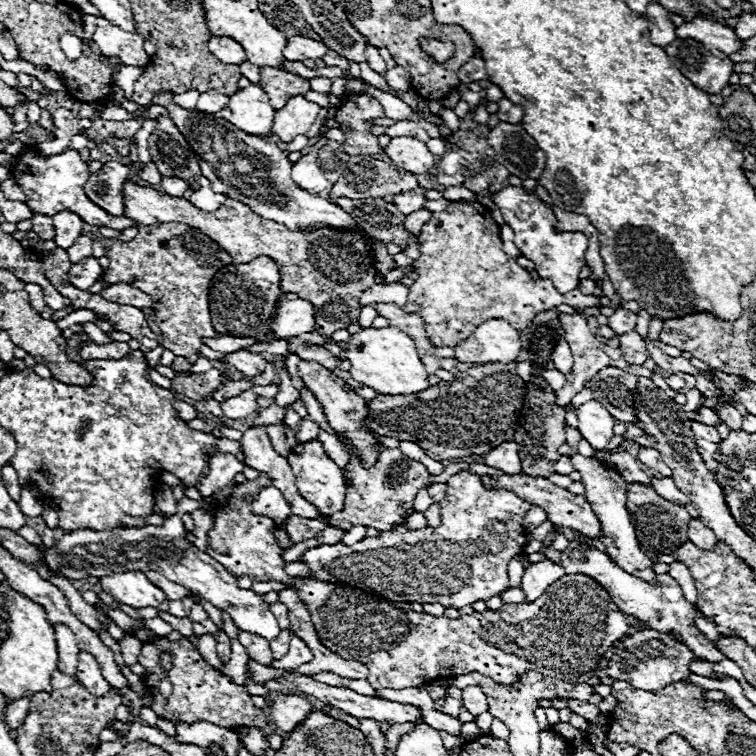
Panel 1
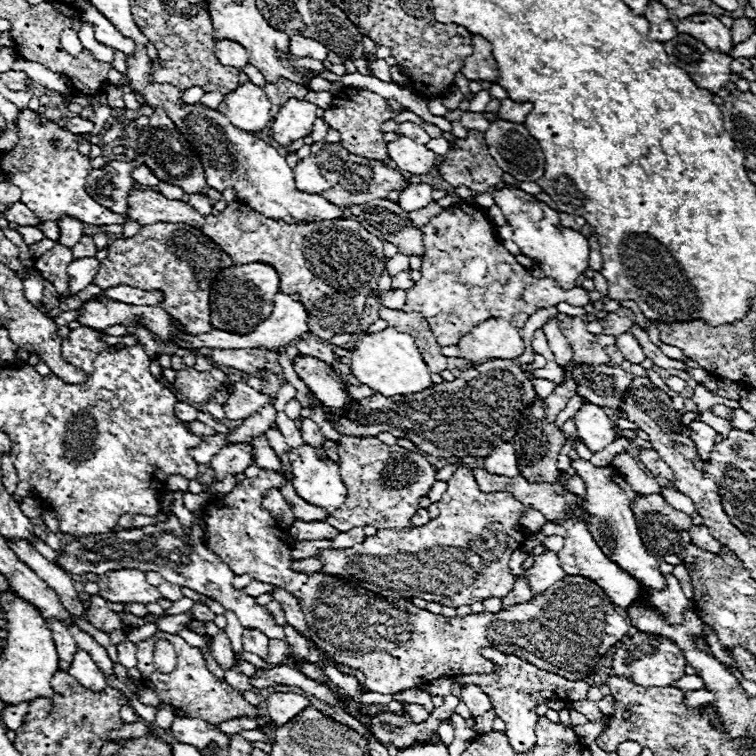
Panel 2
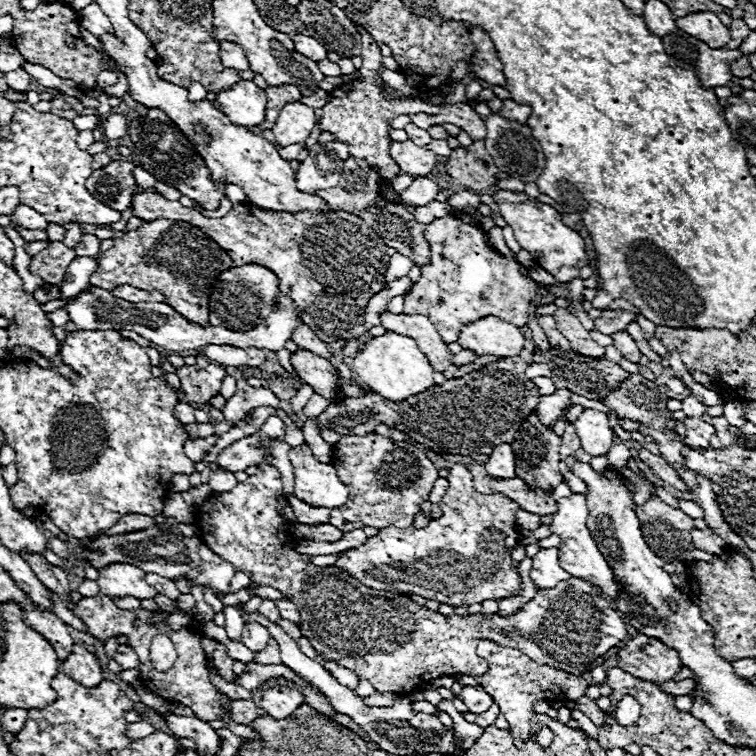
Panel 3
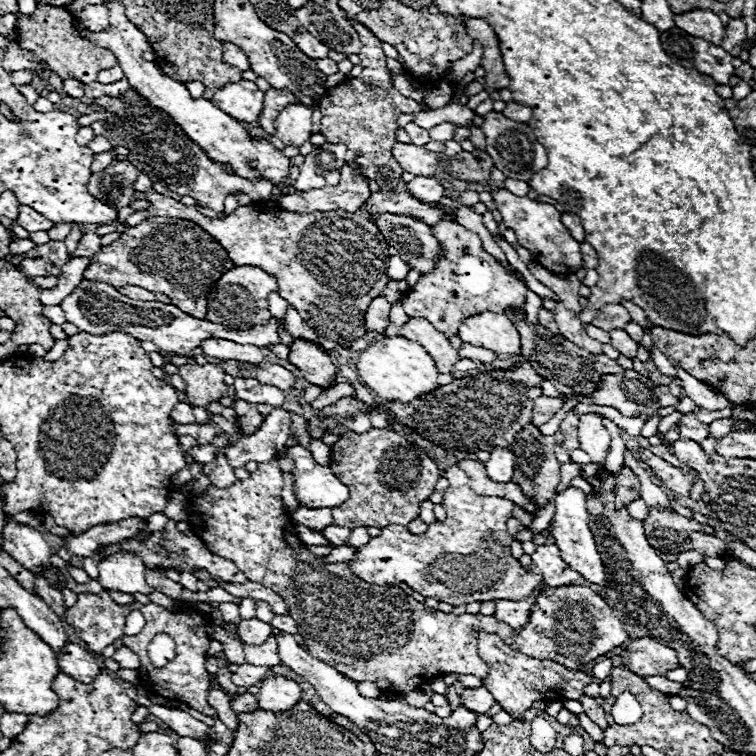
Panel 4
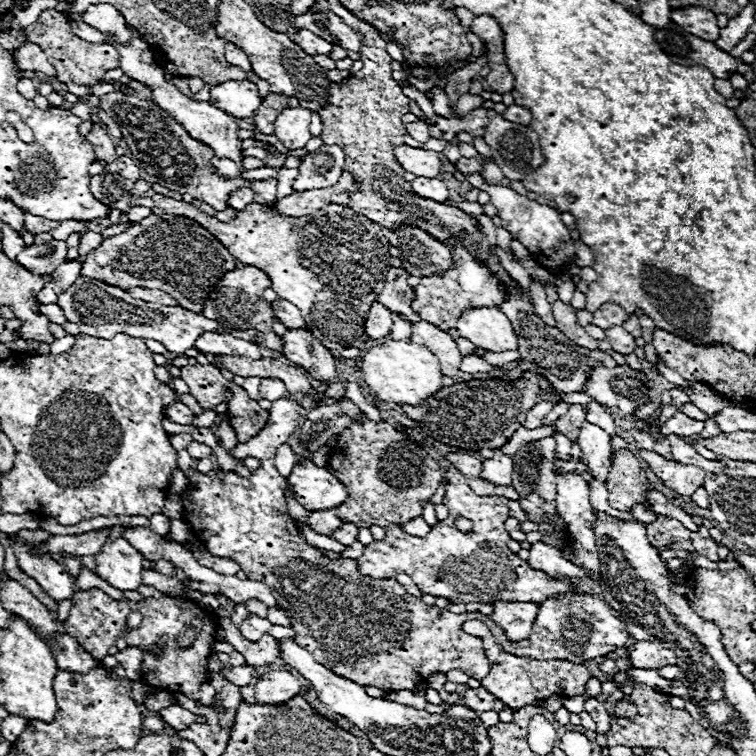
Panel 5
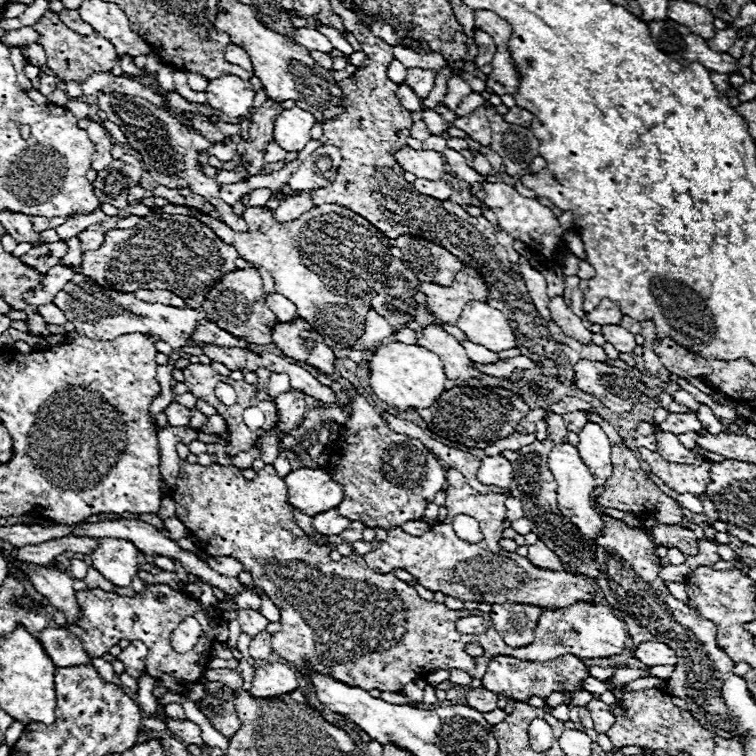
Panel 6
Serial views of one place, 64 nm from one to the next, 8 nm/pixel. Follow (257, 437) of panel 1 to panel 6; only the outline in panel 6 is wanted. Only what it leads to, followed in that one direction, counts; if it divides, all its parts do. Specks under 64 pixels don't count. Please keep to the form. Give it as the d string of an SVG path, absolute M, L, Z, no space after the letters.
M328 510L324 514L318 514L314 518L314 528L320 532L320 534L342 534L348 526L352 524L352 520L346 520L344 516L340 516L336 510Z

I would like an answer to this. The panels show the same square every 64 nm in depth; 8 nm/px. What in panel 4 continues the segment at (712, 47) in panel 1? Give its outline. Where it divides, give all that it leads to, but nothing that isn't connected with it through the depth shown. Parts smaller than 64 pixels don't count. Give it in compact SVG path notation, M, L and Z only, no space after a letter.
M690 10L684 14L676 14L674 22L684 32L690 32L692 36L702 36L702 40L710 40L712 44L720 44L724 38L724 26L720 18L710 10Z

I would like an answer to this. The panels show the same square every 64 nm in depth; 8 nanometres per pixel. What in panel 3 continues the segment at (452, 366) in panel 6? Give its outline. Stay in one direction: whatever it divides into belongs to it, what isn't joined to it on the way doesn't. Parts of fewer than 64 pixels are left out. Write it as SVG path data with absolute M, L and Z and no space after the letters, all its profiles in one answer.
M386 312L382 314L382 326L392 332L402 332L404 336L414 336L436 372L444 372L452 364L454 354L448 352L448 344L442 340L442 336L426 316Z

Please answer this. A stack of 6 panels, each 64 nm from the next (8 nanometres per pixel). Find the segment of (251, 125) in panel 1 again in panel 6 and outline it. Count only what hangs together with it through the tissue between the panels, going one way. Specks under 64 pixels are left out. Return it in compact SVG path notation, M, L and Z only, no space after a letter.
M222 74L218 80L210 80L204 92L208 104L218 114L246 118L252 110L254 90L250 82L244 82L234 74Z

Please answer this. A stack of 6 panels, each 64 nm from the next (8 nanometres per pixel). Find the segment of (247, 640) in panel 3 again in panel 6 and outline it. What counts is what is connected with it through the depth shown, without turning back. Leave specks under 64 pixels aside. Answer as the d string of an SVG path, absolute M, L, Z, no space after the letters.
M228 610L222 616L224 618L236 618L240 622L242 632L246 632L250 636L256 636L268 624L268 620L260 612L256 612L256 610Z

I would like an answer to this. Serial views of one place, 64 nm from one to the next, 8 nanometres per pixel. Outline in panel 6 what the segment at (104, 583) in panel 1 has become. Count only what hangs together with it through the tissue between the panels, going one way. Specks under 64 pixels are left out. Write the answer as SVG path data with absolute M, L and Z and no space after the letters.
M98 540L98 548L90 556L92 556L92 566L116 586L130 586L132 578L138 572L138 548L134 548L130 540Z

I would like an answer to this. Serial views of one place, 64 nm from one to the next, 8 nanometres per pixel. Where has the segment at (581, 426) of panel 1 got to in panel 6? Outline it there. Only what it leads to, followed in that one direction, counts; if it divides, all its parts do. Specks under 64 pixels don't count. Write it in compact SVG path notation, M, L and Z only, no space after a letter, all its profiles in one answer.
M588 422L580 432L578 450L584 460L584 464L590 468L596 480L602 480L604 484L612 476L612 460L610 460L610 440L604 434L604 430L598 424Z

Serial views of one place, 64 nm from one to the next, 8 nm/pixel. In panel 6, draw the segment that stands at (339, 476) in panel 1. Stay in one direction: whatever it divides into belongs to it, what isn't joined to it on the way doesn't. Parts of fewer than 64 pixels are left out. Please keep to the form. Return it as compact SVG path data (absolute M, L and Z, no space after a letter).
M320 468L294 470L284 478L284 482L288 488L288 504L308 516L336 508L344 500L342 486Z

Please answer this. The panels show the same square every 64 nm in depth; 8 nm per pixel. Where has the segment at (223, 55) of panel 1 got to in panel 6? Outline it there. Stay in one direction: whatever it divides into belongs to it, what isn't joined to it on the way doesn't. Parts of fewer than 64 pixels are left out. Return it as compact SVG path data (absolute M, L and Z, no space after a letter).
M228 44L228 46L226 46L226 62L238 64L238 66L244 68L246 72L252 72L250 56L248 56L240 46L234 46L234 44Z

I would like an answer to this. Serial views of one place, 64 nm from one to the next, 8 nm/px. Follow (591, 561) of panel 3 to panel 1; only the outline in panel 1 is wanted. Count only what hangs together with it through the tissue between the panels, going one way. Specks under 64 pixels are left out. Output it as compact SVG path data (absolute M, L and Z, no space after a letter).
M574 532L574 540L570 540L568 546L562 550L560 564L566 574L582 572L582 574L598 580L598 584L602 584L602 588L606 588L606 592L610 594L610 598L614 600L614 604L618 604L618 608L622 612L642 620L646 626L652 626L658 632L672 632L680 642L684 642L694 652L694 656L708 660L708 662L724 660L724 654L720 650L716 650L714 644L708 642L706 636L694 626L696 608L690 602L686 602L682 588L670 574L658 574L658 584L648 584L648 582L624 572L618 564L614 564L610 560L610 556L600 552L596 546L590 544L588 548L584 548L582 546L584 538L586 536L582 532Z

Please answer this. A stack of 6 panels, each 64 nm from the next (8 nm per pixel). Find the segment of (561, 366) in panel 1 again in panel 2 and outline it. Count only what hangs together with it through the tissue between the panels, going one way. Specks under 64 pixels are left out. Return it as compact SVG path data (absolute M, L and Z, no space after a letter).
M548 320L542 330L546 332L546 338L548 338L548 346L552 350L552 354L556 356L556 364L564 366L566 362L572 360L572 348L568 344L568 340L560 334L560 328L556 326L556 320Z

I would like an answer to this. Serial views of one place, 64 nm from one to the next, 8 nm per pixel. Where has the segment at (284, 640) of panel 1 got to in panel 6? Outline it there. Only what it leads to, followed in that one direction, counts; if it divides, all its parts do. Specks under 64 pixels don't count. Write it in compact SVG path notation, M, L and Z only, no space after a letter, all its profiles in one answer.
M260 632L256 638L252 638L250 642L250 656L254 660L268 660L270 656L270 634L268 632Z

